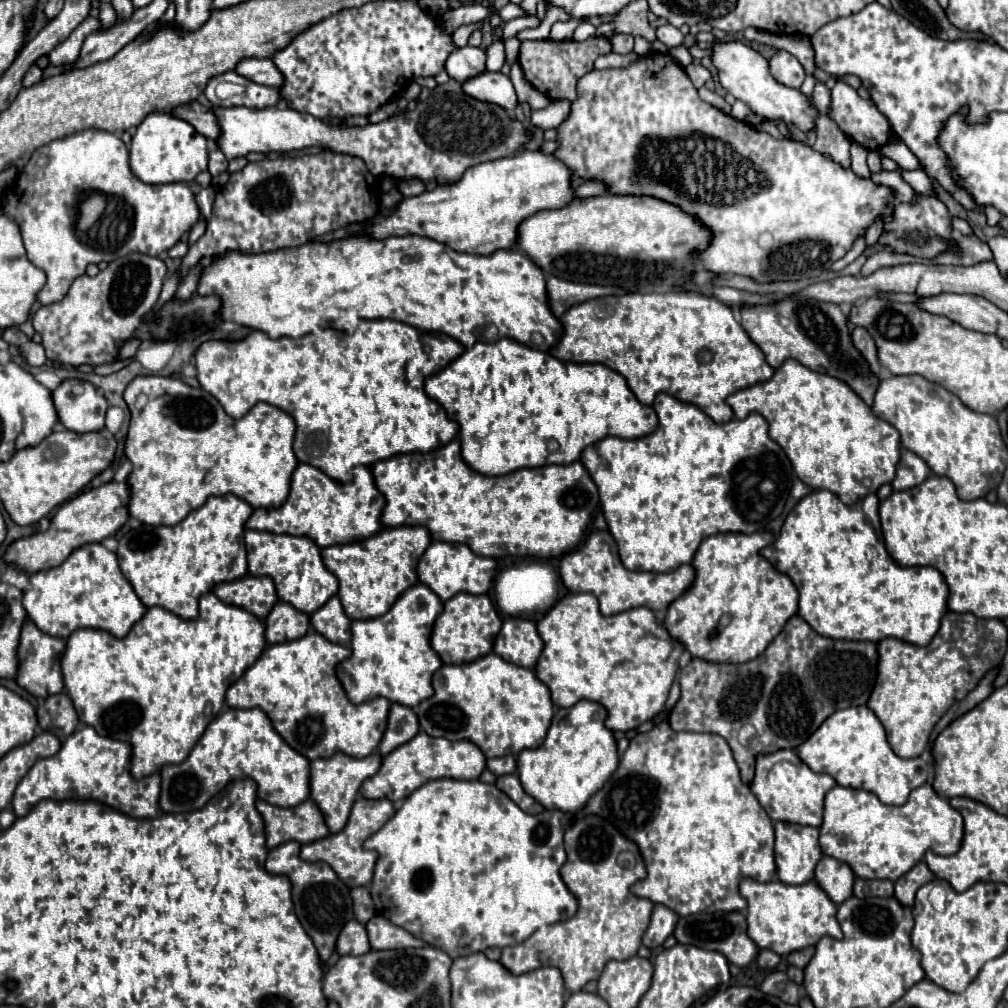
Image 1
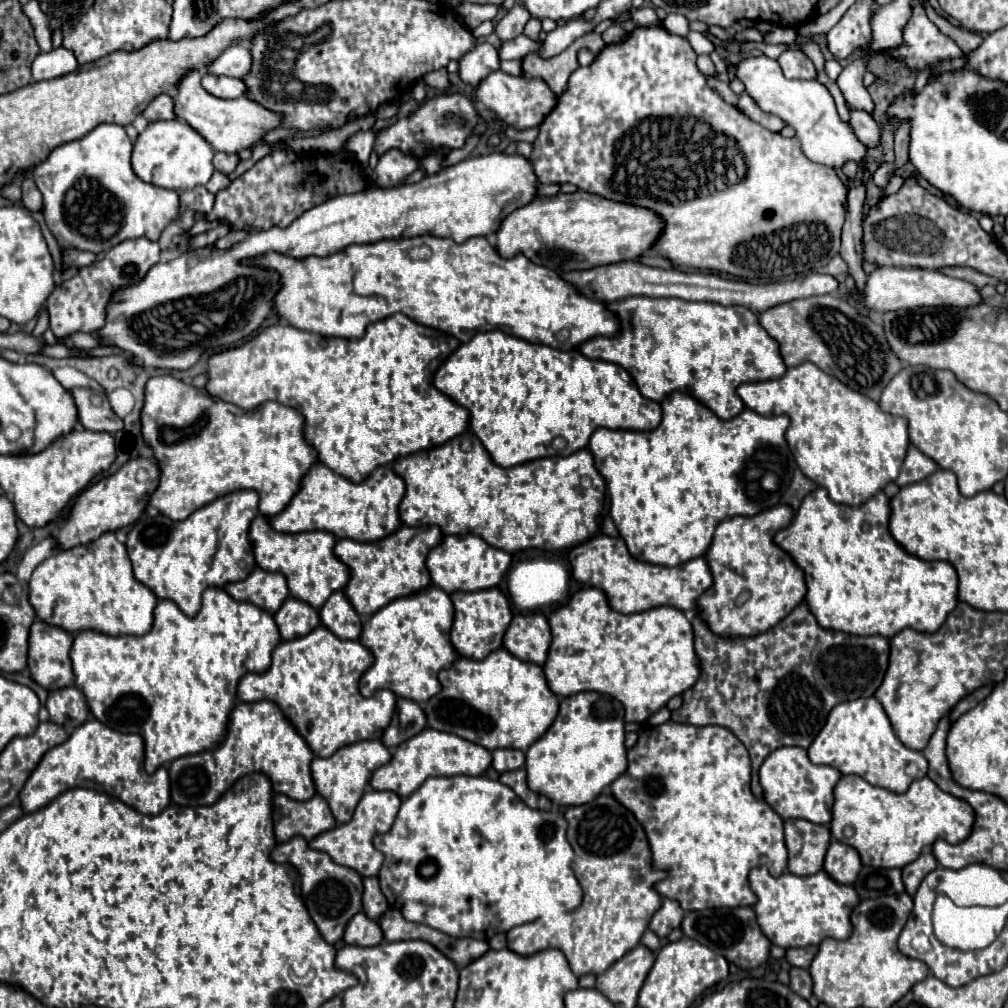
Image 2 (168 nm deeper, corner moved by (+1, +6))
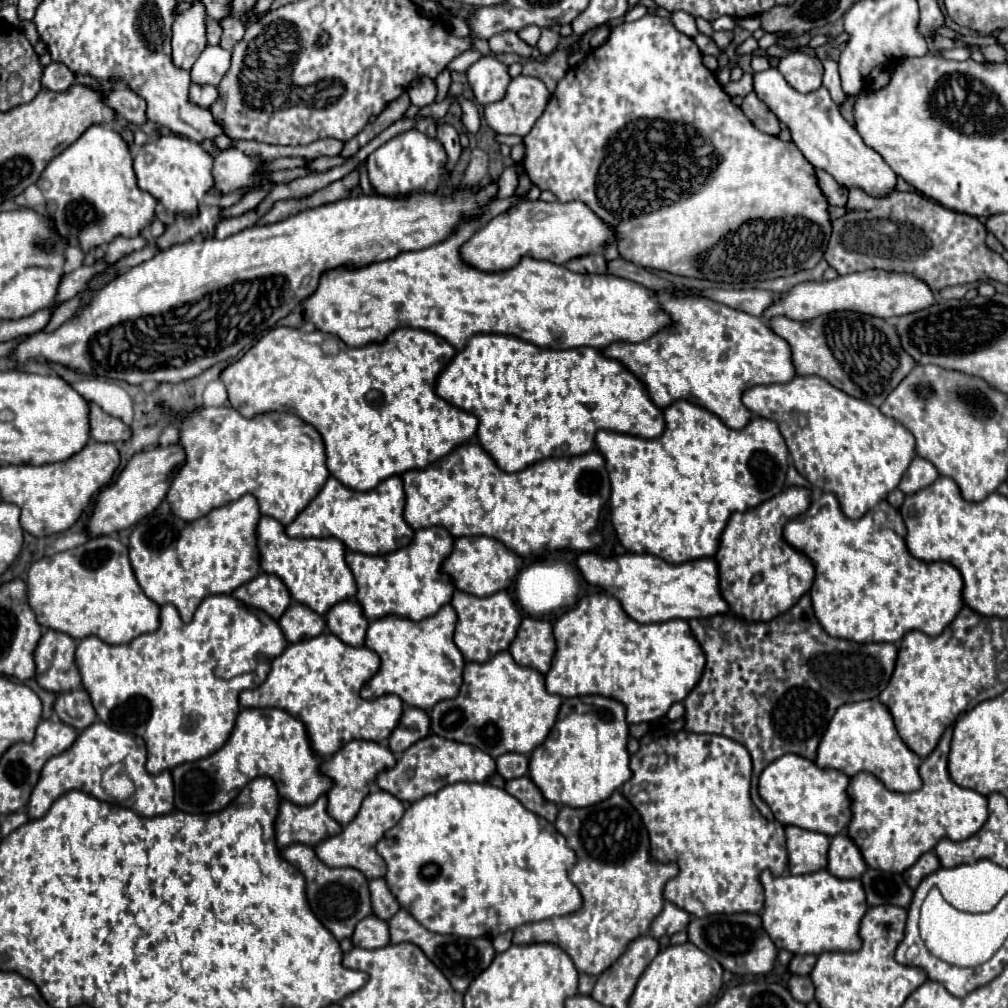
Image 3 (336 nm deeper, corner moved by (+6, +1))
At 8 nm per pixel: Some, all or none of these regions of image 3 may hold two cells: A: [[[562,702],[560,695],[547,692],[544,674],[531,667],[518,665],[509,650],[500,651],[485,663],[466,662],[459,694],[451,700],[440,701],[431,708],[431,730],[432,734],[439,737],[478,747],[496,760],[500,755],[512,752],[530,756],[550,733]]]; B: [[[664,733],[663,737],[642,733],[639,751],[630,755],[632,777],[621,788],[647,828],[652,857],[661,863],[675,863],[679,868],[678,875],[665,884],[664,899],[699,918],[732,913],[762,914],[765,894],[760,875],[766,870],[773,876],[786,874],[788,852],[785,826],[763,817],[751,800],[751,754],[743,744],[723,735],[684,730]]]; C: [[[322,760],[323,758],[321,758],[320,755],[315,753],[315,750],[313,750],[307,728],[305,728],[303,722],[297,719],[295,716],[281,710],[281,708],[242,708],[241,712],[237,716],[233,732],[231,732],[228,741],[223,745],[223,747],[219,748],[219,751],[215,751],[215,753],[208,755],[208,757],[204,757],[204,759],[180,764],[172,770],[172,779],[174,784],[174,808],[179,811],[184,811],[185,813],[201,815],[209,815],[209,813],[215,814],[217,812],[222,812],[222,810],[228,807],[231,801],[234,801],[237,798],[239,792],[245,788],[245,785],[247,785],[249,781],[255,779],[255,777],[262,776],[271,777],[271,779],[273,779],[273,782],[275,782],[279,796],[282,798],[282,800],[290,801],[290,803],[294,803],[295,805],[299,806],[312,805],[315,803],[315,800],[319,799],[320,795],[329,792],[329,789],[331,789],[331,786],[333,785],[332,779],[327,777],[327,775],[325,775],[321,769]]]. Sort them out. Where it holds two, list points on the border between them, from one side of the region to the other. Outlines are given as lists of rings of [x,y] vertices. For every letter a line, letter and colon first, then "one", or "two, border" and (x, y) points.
A: one
B: one
C: one

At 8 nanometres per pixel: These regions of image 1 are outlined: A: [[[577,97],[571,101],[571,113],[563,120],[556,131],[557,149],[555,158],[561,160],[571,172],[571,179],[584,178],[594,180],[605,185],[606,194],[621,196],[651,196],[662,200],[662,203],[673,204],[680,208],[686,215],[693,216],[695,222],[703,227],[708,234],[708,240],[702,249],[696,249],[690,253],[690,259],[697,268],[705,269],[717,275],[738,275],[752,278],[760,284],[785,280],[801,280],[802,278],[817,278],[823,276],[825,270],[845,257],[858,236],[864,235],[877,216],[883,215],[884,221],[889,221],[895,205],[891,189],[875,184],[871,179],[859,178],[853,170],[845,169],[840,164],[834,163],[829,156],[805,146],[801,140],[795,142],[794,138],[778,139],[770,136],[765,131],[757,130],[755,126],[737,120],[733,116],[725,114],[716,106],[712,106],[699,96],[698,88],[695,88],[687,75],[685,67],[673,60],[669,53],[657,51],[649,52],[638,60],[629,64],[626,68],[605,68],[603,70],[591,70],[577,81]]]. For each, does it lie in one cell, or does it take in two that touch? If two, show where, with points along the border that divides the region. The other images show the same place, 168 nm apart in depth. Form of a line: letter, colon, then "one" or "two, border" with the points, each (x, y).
A: one

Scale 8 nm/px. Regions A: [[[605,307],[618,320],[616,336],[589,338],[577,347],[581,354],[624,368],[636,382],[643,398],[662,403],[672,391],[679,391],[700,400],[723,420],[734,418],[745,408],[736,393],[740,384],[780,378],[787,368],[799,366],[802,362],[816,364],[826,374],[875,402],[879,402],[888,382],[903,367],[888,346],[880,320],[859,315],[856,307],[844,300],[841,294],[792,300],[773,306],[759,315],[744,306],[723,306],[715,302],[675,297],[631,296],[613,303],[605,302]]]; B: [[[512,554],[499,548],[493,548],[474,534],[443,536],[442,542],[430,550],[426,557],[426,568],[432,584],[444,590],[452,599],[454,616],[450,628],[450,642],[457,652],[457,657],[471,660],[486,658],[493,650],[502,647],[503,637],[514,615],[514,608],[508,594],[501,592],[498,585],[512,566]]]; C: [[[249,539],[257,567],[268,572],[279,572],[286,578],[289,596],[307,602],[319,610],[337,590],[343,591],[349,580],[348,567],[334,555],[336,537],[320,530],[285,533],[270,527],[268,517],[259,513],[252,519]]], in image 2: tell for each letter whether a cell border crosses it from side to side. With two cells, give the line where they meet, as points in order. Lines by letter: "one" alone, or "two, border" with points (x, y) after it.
A: two, border (757, 315), (759, 325), (778, 344), (779, 354), (787, 367)
B: two, border (497, 586), (485, 589), (456, 590), (449, 595)
C: one

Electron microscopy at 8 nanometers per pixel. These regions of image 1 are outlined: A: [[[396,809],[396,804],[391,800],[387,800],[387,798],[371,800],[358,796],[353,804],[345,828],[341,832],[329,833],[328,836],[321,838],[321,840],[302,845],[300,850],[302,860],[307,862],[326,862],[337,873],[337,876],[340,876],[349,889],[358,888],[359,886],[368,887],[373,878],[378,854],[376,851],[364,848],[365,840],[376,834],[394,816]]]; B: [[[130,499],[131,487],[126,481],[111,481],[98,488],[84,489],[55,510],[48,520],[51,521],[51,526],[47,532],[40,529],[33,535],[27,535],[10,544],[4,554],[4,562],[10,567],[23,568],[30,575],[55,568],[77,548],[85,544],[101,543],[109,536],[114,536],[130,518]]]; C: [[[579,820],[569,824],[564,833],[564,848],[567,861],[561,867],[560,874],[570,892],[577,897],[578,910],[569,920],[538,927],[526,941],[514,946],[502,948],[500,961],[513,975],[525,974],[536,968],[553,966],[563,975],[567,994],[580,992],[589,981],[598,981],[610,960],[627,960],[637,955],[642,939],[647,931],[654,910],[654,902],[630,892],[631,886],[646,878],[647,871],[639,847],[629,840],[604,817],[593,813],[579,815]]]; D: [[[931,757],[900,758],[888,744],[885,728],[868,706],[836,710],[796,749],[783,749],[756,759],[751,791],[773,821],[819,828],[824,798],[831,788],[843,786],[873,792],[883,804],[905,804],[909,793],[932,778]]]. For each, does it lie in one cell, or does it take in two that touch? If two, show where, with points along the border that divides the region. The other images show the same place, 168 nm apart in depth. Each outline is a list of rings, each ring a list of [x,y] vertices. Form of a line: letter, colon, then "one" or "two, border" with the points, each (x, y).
A: one
B: one
C: one
D: two, border (796, 749), (796, 754), (803, 762), (814, 771), (828, 773), (836, 784)

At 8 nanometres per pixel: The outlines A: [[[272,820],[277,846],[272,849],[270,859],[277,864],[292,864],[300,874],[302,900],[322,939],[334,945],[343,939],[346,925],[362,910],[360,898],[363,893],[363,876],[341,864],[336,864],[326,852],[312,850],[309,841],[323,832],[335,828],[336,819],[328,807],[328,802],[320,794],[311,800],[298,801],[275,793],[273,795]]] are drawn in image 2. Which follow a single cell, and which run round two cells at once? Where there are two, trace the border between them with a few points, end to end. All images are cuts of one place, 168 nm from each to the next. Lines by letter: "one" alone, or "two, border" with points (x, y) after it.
A: two, border (308, 841), (300, 835), (295, 835), (277, 843)

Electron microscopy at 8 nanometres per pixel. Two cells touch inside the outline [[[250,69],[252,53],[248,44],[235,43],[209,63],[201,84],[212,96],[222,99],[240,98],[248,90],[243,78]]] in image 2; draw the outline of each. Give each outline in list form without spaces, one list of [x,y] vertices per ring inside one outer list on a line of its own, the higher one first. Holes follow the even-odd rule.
[[[235,43],[208,65],[207,73],[231,78],[244,78],[252,69],[252,53],[248,44]]]
[[[204,72],[201,84],[212,96],[222,99],[240,98],[240,96],[246,95],[246,91],[248,90],[244,79],[217,76],[216,74],[207,72]]]

